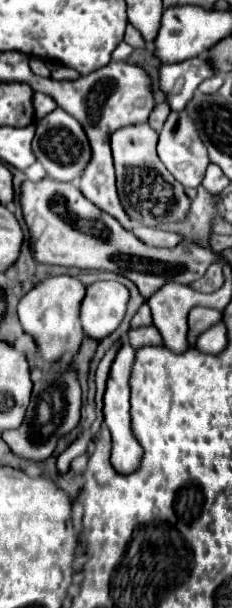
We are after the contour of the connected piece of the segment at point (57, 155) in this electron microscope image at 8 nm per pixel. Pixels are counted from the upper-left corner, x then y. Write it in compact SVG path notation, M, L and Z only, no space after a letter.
M55 108L47 116L37 118L33 154L37 156L37 160L43 164L43 168L47 170L47 174L51 178L55 178L59 182L71 182L71 180L79 178L83 168L87 166L87 162L91 158L91 148L89 148L89 142L87 142L87 136L85 136L81 124L73 116L63 112L61 108Z

